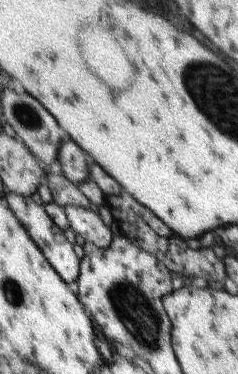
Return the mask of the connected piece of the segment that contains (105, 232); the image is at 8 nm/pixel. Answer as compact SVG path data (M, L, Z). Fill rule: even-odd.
M81 206L64 207L69 214L73 233L80 234L86 242L97 244L100 248L110 248L114 240L112 229L108 224L104 225L104 218L100 216L96 208Z

